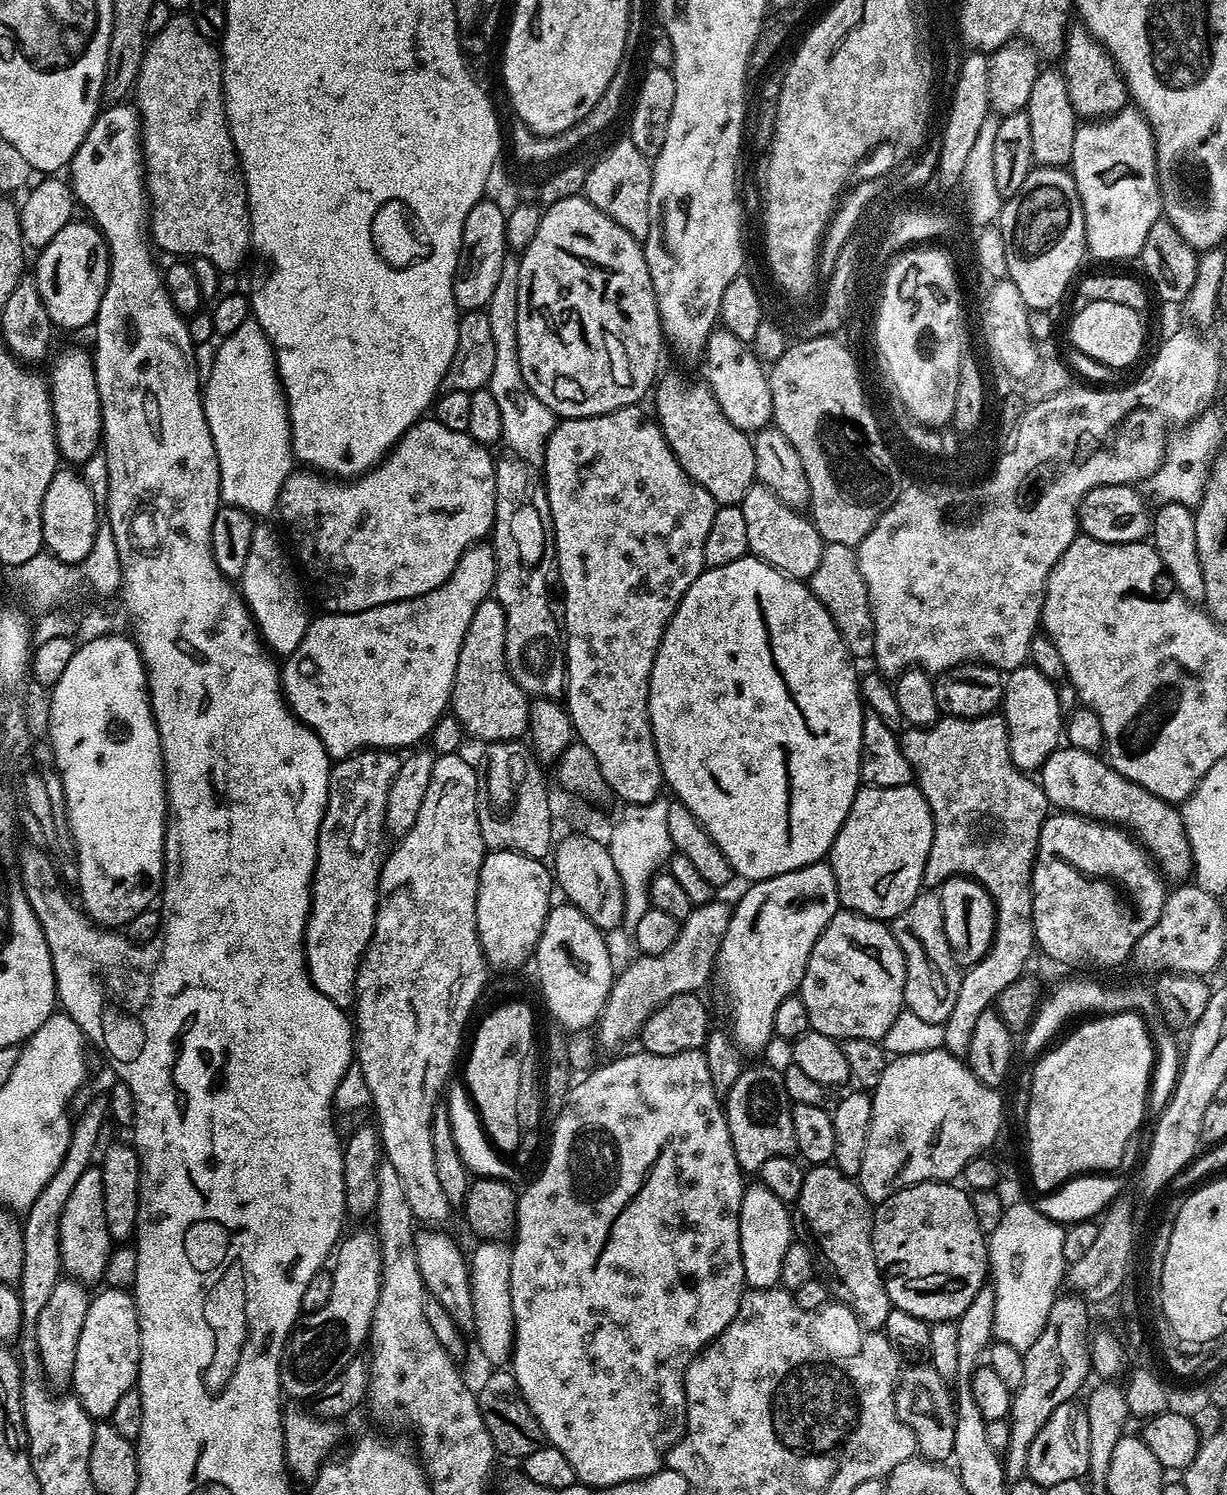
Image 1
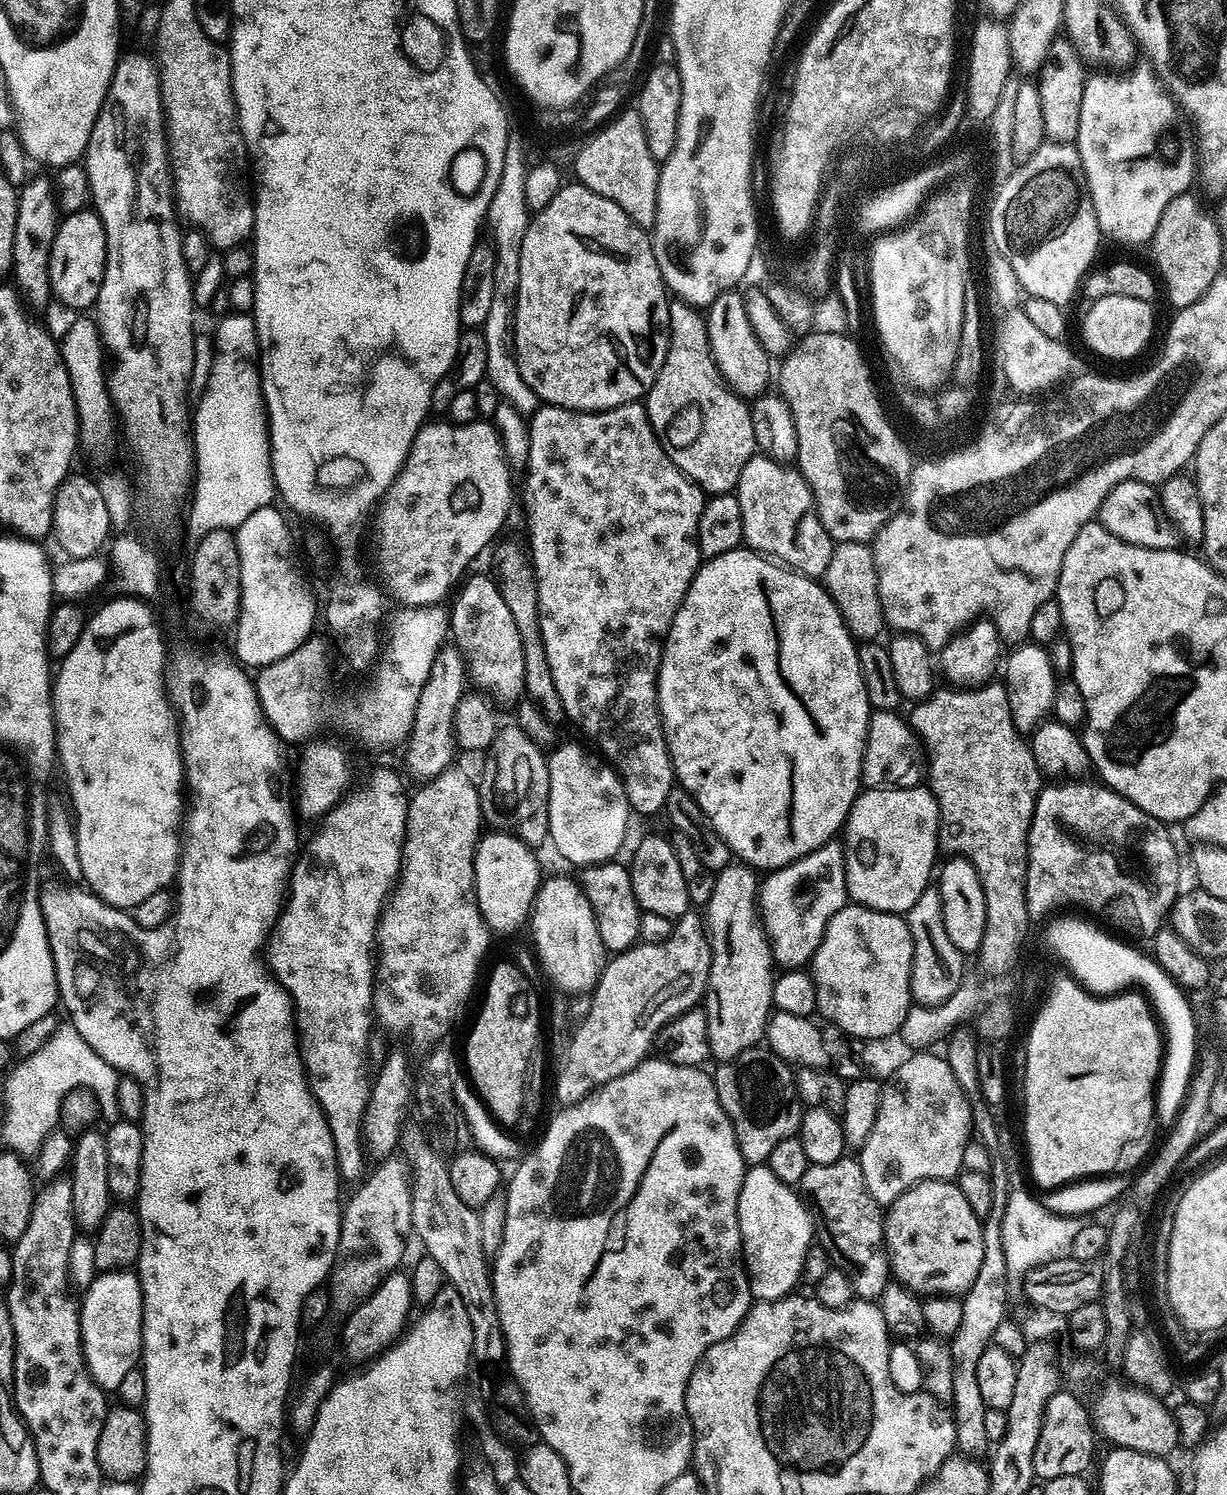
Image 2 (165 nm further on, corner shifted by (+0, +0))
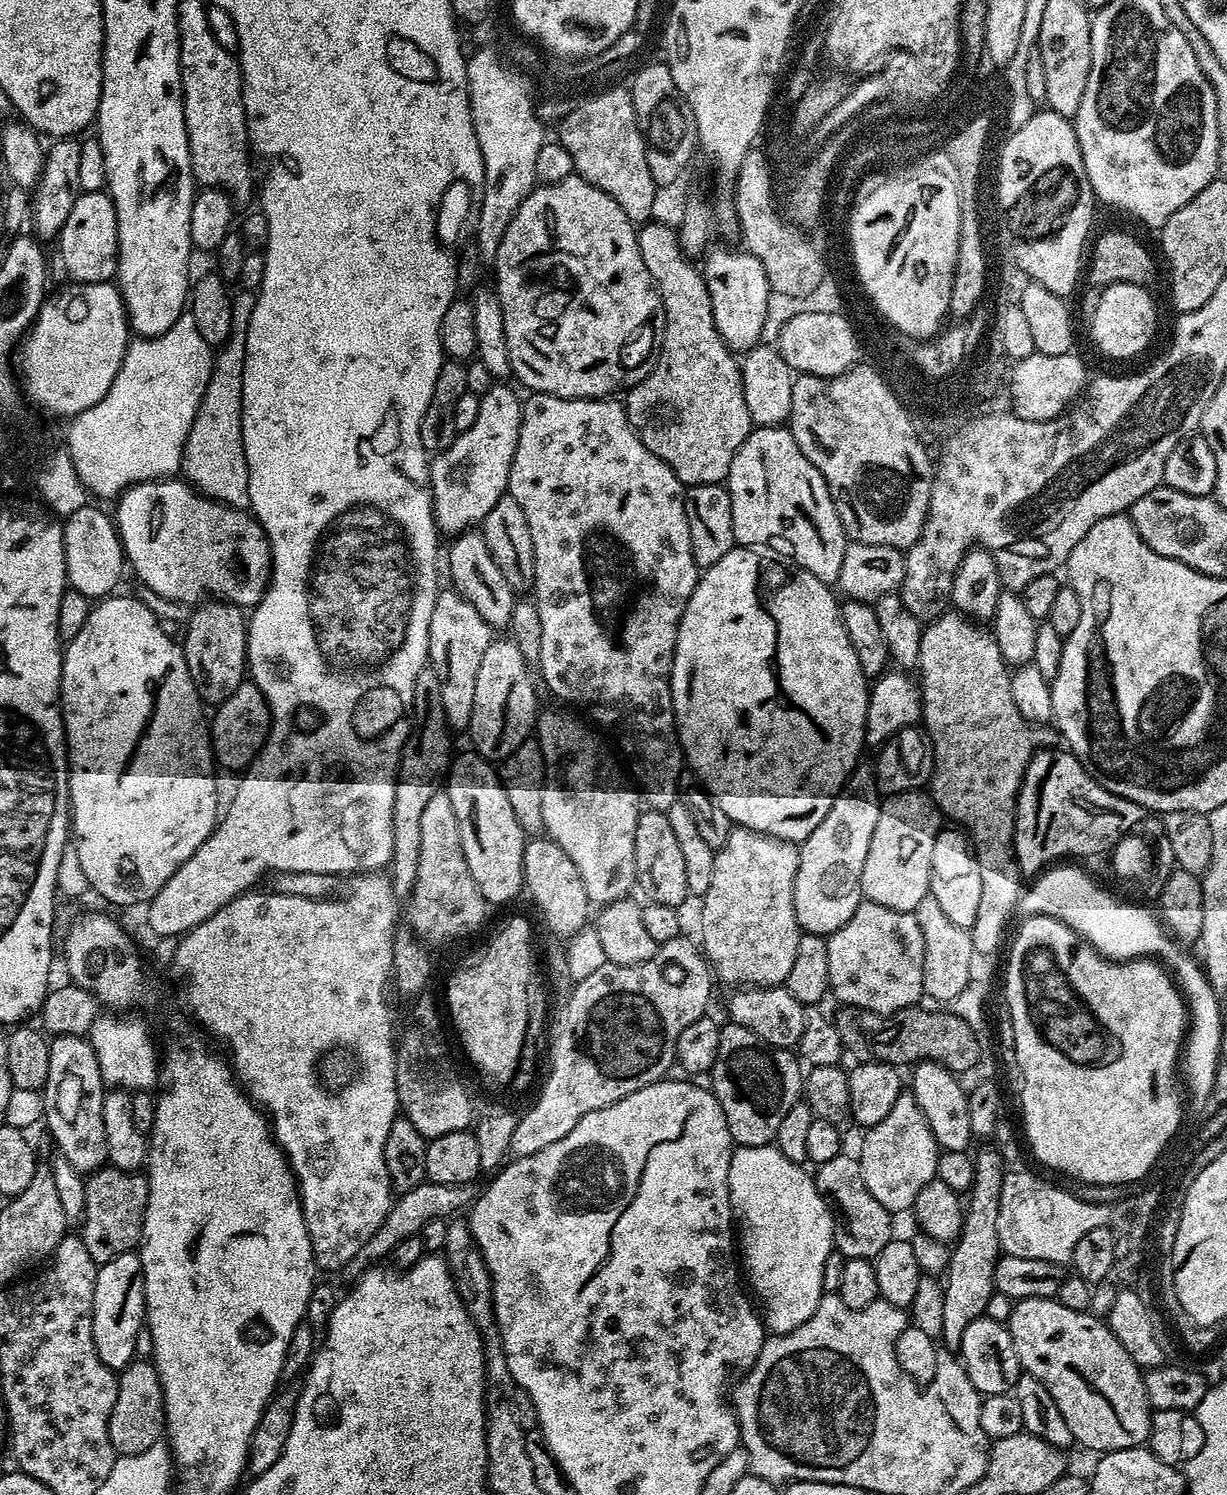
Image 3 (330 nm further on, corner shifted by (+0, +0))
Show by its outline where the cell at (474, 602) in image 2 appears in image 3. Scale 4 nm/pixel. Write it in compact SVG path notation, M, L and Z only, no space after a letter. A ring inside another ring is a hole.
M469 530L455 537L452 545L447 545L448 572L452 575L451 587L464 596L493 630L508 628L517 597L512 587L502 578L502 570L498 570L498 562L490 554L490 546L486 546L483 531Z

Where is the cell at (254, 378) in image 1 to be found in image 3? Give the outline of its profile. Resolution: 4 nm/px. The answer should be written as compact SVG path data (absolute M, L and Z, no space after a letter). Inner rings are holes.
M240 290L233 295L232 333L215 353L206 394L202 394L194 426L186 438L182 465L183 479L193 488L211 500L243 509L249 507L249 502L248 467L242 446L242 370L246 358L246 330L255 305L255 291Z

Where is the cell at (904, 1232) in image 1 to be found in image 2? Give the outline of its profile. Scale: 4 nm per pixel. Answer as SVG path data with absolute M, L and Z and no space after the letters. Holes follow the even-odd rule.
M922 1180L887 1205L884 1243L890 1257L891 1273L905 1288L917 1294L929 1290L963 1294L974 1282L978 1266L982 1266L983 1229L981 1217L970 1210L955 1182Z

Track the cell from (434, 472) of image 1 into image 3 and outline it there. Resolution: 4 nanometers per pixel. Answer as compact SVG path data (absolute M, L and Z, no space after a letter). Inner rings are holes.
M493 383L491 390L480 397L480 413L474 426L470 426L470 430L459 433L456 441L449 448L431 457L428 477L432 487L432 513L436 519L436 527L441 533L459 534L475 529L484 521L486 514L490 514L494 502L498 502L498 498L505 496L508 491L510 466L514 462L514 450L518 446L522 400L521 397L516 397L514 389L507 388L504 384L507 383Z

